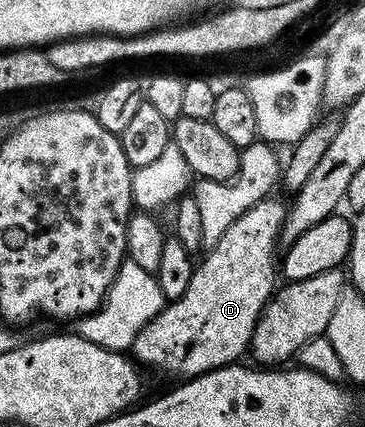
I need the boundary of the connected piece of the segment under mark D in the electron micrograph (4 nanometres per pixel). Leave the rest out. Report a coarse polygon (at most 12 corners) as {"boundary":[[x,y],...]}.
{"boundary":[[259,200],[137,334],[186,380],[249,351],[287,207]]}

